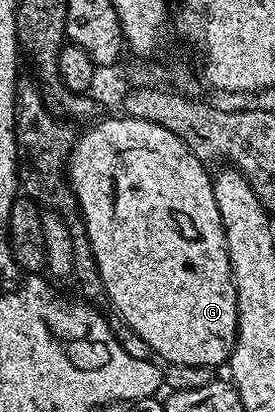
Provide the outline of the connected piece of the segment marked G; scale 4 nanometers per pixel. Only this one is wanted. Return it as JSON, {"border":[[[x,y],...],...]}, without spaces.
{"border":[[[120,116],[120,118],[103,118],[100,117],[94,124],[88,125],[87,130],[78,135],[75,139],[75,145],[71,148],[71,156],[65,166],[65,173],[71,183],[71,190],[75,193],[75,198],[79,201],[79,213],[83,215],[83,223],[87,229],[89,236],[89,244],[93,256],[97,260],[97,268],[99,275],[103,281],[103,290],[107,293],[107,302],[112,306],[114,313],[122,316],[129,324],[129,328],[133,328],[133,332],[137,332],[137,336],[141,336],[141,340],[145,340],[145,344],[149,344],[149,348],[153,348],[153,352],[162,361],[167,364],[197,364],[198,366],[210,366],[218,368],[219,365],[226,363],[230,359],[233,348],[235,347],[235,337],[239,331],[239,317],[237,316],[237,292],[235,291],[235,281],[231,279],[231,261],[229,260],[229,252],[227,251],[227,229],[221,224],[221,212],[217,208],[217,196],[215,195],[215,183],[212,175],[207,175],[208,167],[202,160],[193,153],[181,139],[173,132],[169,132],[169,128],[161,128],[161,124],[149,124],[149,120],[137,120],[136,118],[128,118]]]}

